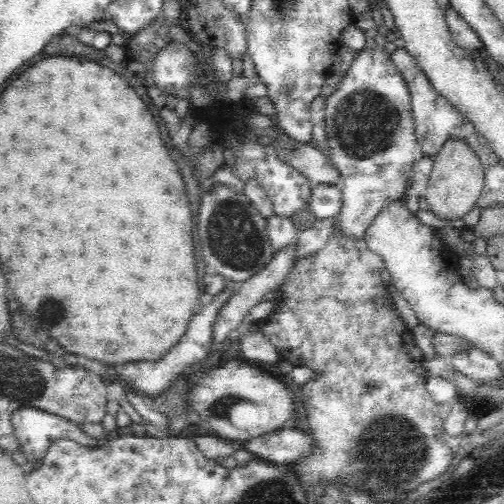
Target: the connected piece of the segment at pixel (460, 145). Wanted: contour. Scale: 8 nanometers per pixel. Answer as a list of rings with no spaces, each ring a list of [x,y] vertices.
[[[450,138],[442,146],[438,156],[433,159],[433,169],[428,180],[428,187],[422,196],[428,202],[430,211],[444,222],[463,220],[470,212],[485,187],[485,171],[478,155],[467,145],[467,142]]]

